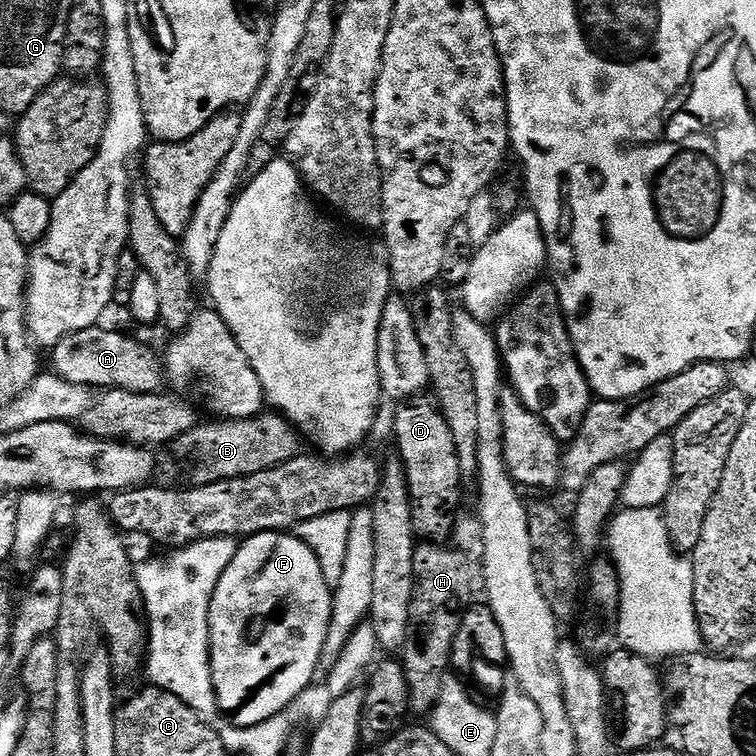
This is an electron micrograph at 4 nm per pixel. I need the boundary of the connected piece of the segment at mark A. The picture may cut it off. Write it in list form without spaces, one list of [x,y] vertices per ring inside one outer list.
[[[104,326],[78,330],[62,338],[50,350],[51,371],[70,384],[82,384],[91,390],[125,388],[131,392],[159,392],[165,386],[166,368],[144,344],[123,336],[120,332],[107,332]]]

